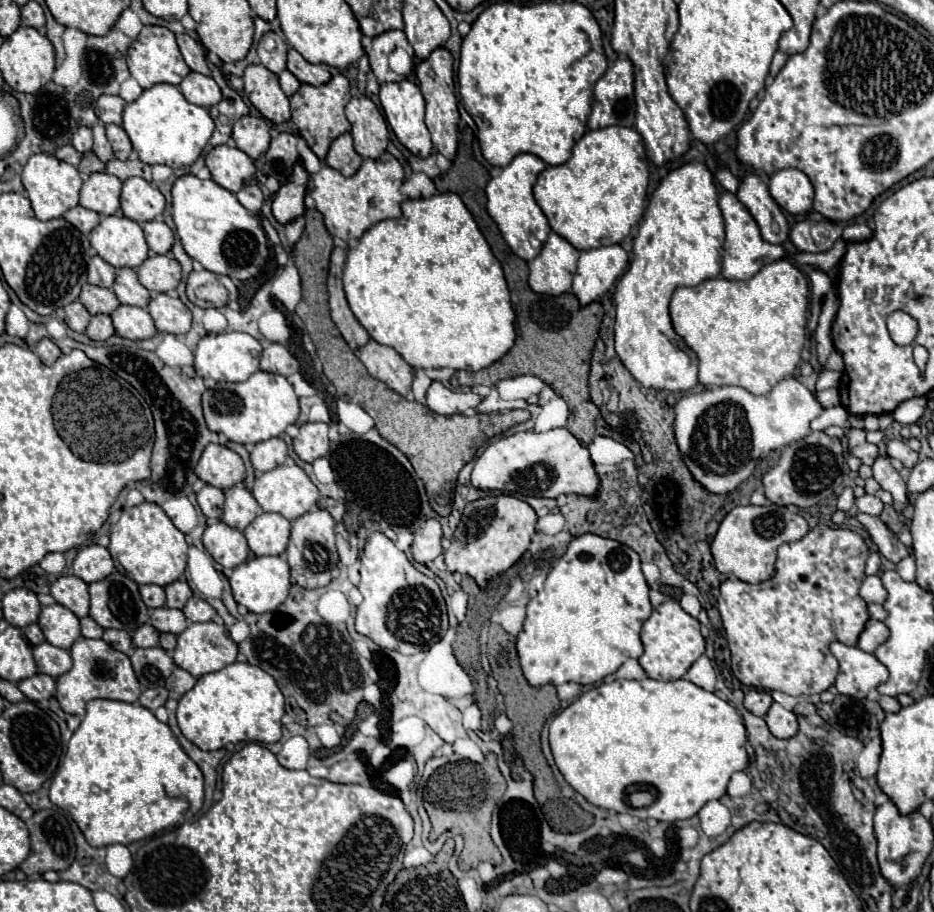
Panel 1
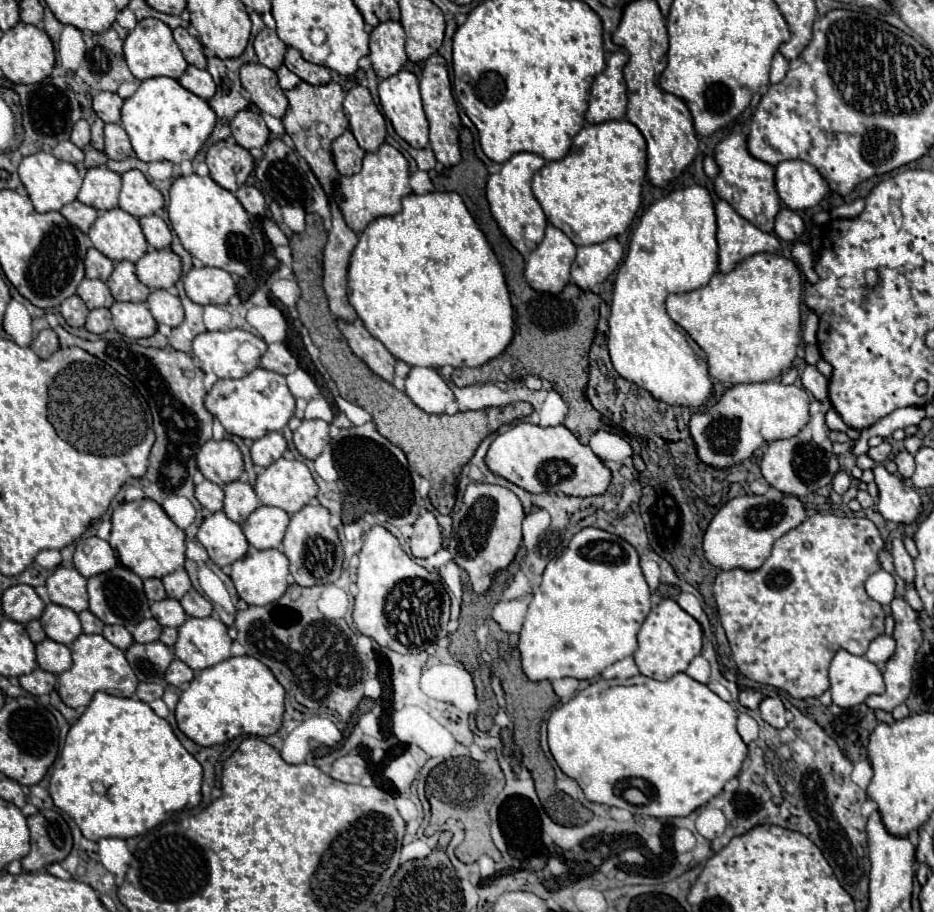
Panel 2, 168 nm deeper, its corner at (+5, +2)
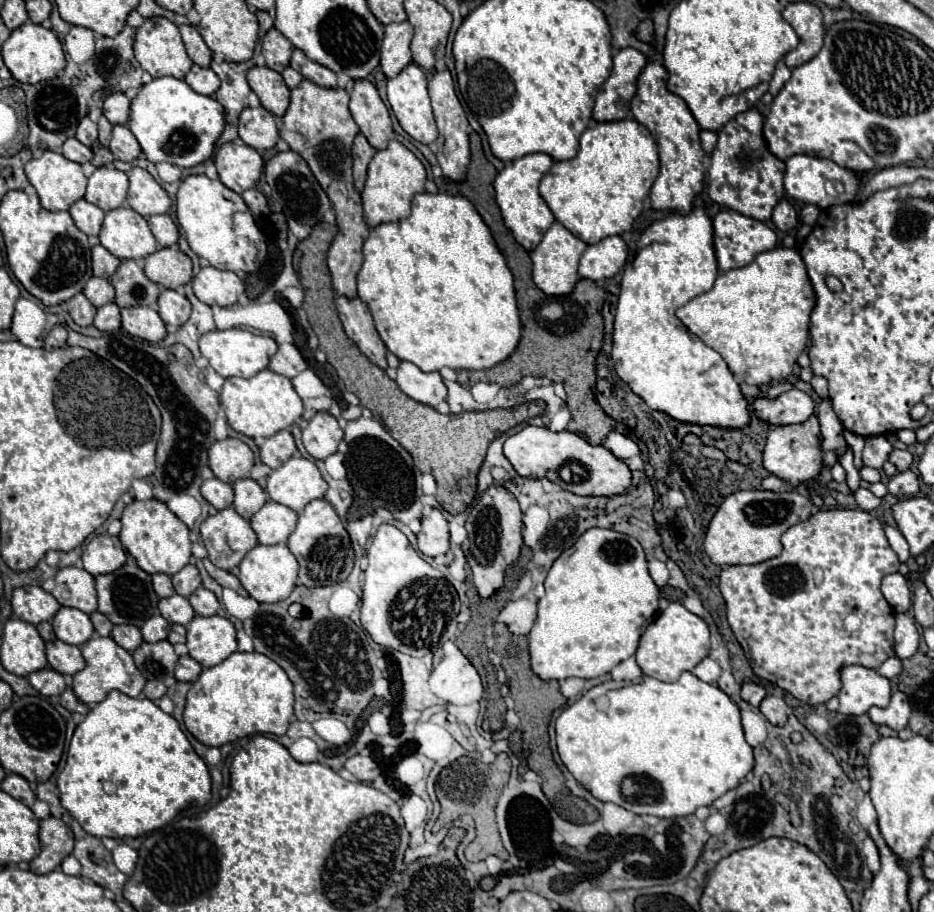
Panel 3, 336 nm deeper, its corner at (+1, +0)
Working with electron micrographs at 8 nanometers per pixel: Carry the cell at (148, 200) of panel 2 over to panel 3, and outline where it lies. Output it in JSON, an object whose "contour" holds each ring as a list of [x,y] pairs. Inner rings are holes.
{"contour":[[[133,167],[129,171],[127,203],[141,217],[151,217],[151,215],[167,213],[171,207],[171,197],[145,169]]]}

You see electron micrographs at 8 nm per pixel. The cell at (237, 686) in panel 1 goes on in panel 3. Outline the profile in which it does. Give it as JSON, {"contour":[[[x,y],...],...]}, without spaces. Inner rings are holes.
{"contour":[[[233,653],[223,663],[203,669],[187,693],[183,721],[187,731],[209,747],[221,747],[247,735],[285,735],[293,713],[293,683],[287,673],[261,653]]]}

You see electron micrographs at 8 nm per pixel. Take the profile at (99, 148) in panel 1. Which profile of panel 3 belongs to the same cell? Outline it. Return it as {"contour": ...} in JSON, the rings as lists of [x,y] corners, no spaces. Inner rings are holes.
{"contour":[[[101,117],[101,119],[99,119],[99,143],[101,143],[103,147],[109,147],[111,129],[113,129],[113,125],[111,125],[105,117]]]}

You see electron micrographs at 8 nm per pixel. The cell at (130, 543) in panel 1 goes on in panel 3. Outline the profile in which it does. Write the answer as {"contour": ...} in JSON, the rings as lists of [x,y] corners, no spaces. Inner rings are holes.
{"contour":[[[157,499],[147,501],[133,501],[123,509],[121,515],[123,529],[119,533],[121,545],[127,555],[149,575],[155,573],[167,573],[173,575],[181,571],[187,563],[191,563],[191,539],[189,529],[183,521],[179,521],[165,503]]]}

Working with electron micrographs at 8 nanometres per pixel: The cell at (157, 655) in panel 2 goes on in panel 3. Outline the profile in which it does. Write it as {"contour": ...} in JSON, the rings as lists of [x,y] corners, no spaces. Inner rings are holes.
{"contour":[[[169,641],[141,643],[133,651],[133,659],[145,679],[163,681],[167,687],[175,683],[173,667],[177,663],[177,655],[175,655],[173,645]]]}

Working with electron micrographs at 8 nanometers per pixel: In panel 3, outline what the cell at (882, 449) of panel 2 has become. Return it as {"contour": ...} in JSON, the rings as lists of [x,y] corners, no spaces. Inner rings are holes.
{"contour":[[[893,449],[893,451],[889,453],[889,461],[891,461],[899,471],[905,471],[905,469],[909,469],[909,465],[911,465],[913,457],[911,457],[911,453],[909,453],[909,451]]]}

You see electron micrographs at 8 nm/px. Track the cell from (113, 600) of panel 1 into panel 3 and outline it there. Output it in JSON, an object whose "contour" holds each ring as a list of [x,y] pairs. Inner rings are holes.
{"contour":[[[125,563],[113,573],[99,575],[97,577],[97,597],[99,597],[97,611],[103,613],[111,623],[135,625],[135,627],[141,627],[149,617],[157,613],[157,601],[159,601],[159,597],[155,595],[151,587],[151,575],[139,569],[135,563]]]}

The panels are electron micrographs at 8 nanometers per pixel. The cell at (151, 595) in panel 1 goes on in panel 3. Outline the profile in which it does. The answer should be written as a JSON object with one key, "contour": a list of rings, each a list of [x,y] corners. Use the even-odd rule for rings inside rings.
{"contour":[[[157,573],[153,575],[153,589],[157,593],[157,597],[169,597],[173,595],[173,585],[171,585],[171,577],[165,573]]]}

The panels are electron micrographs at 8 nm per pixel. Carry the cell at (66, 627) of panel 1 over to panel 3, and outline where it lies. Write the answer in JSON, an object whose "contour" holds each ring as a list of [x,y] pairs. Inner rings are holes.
{"contour":[[[61,607],[51,623],[57,639],[69,645],[83,645],[95,633],[89,615],[73,607]]]}

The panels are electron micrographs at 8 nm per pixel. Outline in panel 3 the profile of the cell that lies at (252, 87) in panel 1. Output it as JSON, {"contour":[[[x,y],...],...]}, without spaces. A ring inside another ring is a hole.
{"contour":[[[251,67],[247,71],[247,81],[261,105],[275,117],[283,117],[289,107],[289,89],[283,83],[281,73],[269,67]]]}

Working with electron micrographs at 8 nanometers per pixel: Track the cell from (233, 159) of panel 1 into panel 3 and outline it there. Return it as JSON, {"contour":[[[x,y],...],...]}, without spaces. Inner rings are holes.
{"contour":[[[233,141],[219,147],[219,151],[215,153],[215,167],[223,185],[233,189],[235,193],[243,193],[259,181],[263,159],[253,147]]]}

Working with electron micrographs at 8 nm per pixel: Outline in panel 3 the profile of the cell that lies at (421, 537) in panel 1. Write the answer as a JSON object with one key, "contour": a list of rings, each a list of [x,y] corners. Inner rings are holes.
{"contour":[[[433,509],[421,519],[421,531],[417,535],[419,551],[427,557],[437,557],[449,551],[449,527],[439,509]]]}

